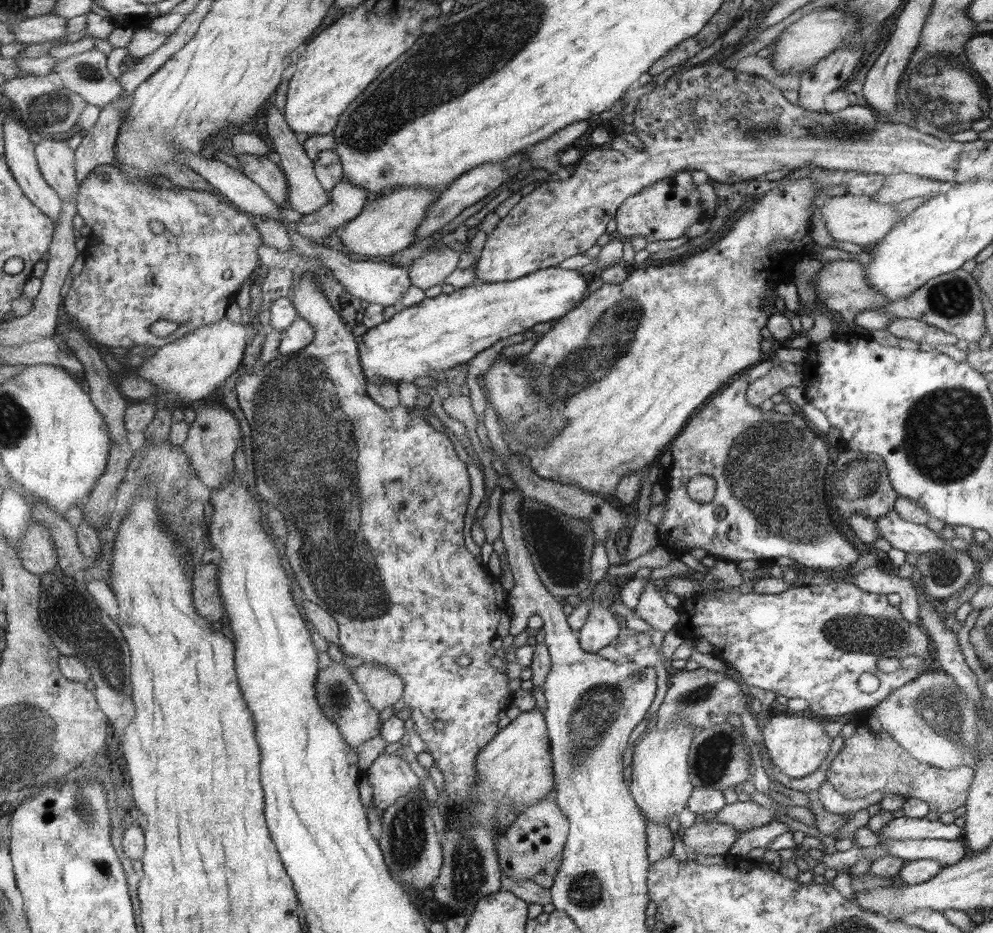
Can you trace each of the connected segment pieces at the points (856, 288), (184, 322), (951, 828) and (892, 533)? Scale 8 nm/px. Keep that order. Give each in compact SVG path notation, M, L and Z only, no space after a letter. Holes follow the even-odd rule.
M834 260L826 263L813 279L815 293L818 301L822 301L828 309L834 310L842 316L842 326L835 327L836 333L844 334L855 323L855 318L863 311L878 311L886 308L890 301L880 295L879 292L867 281L865 266L858 261Z
M100 164L98 165L89 176L81 182L82 186L78 190L77 213L82 216L85 225L92 228L89 237L89 243L86 245L86 250L83 253L85 258L85 265L80 272L80 275L73 279L67 296L64 298L64 310L68 315L68 320L84 332L84 335L90 340L98 343L102 349L112 347L132 348L135 346L148 346L150 349L157 350L164 347L166 344L175 342L176 340L183 339L184 336L190 335L201 327L218 323L218 320L224 319L224 312L230 306L232 298L228 298L232 292L238 290L240 286L258 266L258 254L256 248L263 244L263 239L259 229L255 227L253 221L247 214L240 212L234 204L227 202L228 198L223 196L218 190L217 192L210 192L209 190L194 190L193 188L184 188L177 186L178 189L164 189L160 186L153 184L145 184L139 180L129 180L127 176L114 164ZM102 174L108 174L106 180ZM158 220L164 224L164 231L156 235L150 230L150 222ZM232 270L232 278L224 278L224 272ZM157 320L168 320L178 325L178 329L172 332L166 338L160 338L156 334L150 332L150 326Z
M906 814L902 818L894 818L888 822L888 826L878 830L876 835L890 840L924 840L924 838L959 840L963 838L963 828L956 824L930 822L924 818L924 815Z
M890 511L886 516L875 519L879 538L890 542L890 546L902 552L922 554L938 551L943 544L950 540L943 540L938 533L911 521L904 520L896 511Z

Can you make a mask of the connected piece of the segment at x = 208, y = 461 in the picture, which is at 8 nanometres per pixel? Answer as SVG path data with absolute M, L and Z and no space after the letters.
M206 404L196 408L196 420L189 425L188 438L182 444L183 452L191 458L191 464L202 482L211 489L229 481L234 473L234 452L241 445L243 433L238 419L224 405Z

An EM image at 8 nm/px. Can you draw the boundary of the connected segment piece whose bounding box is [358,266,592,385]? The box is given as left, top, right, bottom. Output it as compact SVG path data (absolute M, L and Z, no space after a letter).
M550 267L516 280L478 282L474 286L457 289L451 295L441 293L436 298L426 298L410 308L398 308L393 318L384 320L358 339L360 365L363 366L364 376L372 384L380 385L386 381L398 385L403 382L413 383L420 377L433 377L440 374L440 371L449 371L462 363L468 364L478 352L492 347L498 341L532 330L536 324L552 323L553 320L564 317L576 308L577 302L584 301L584 291L591 279L578 270Z

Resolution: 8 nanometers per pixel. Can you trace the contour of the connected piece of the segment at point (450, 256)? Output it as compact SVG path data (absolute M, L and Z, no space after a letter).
M446 247L440 251L428 250L408 268L411 285L428 290L436 284L442 285L446 277L458 268L461 253Z

